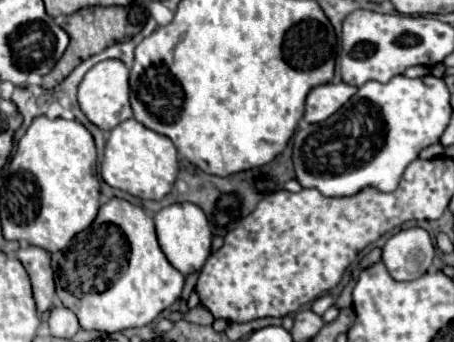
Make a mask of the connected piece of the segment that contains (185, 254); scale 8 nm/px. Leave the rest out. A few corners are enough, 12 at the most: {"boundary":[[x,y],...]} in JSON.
{"boundary":[[175,203],[155,215],[165,257],[189,275],[211,253],[201,207]]}

